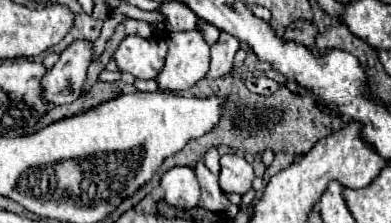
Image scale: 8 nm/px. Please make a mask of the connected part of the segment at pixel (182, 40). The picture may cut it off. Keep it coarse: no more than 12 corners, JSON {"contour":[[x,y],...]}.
{"contour":[[198,31],[170,33],[156,77],[160,91],[186,91],[208,73]]}

